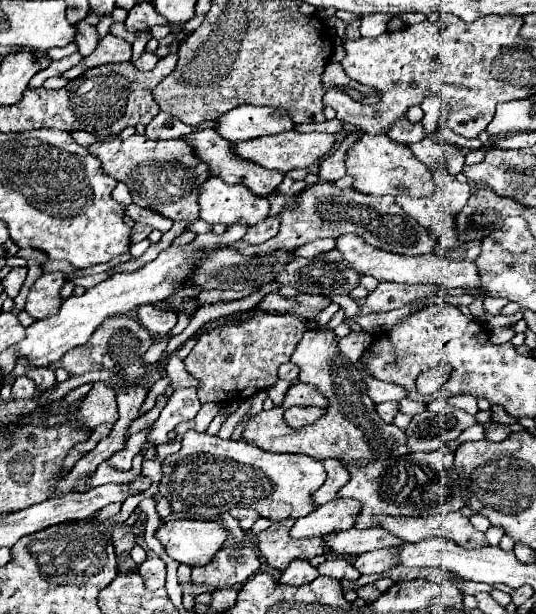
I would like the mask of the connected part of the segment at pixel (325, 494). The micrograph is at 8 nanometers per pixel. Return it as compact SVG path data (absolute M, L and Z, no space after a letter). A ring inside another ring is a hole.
M325 460L323 462L325 470L329 472L325 484L321 490L317 490L317 494L313 494L313 498L319 502L319 504L327 504L331 500L337 500L339 498L339 490L349 482L349 472L345 470L345 466L341 466L339 462L335 460Z

